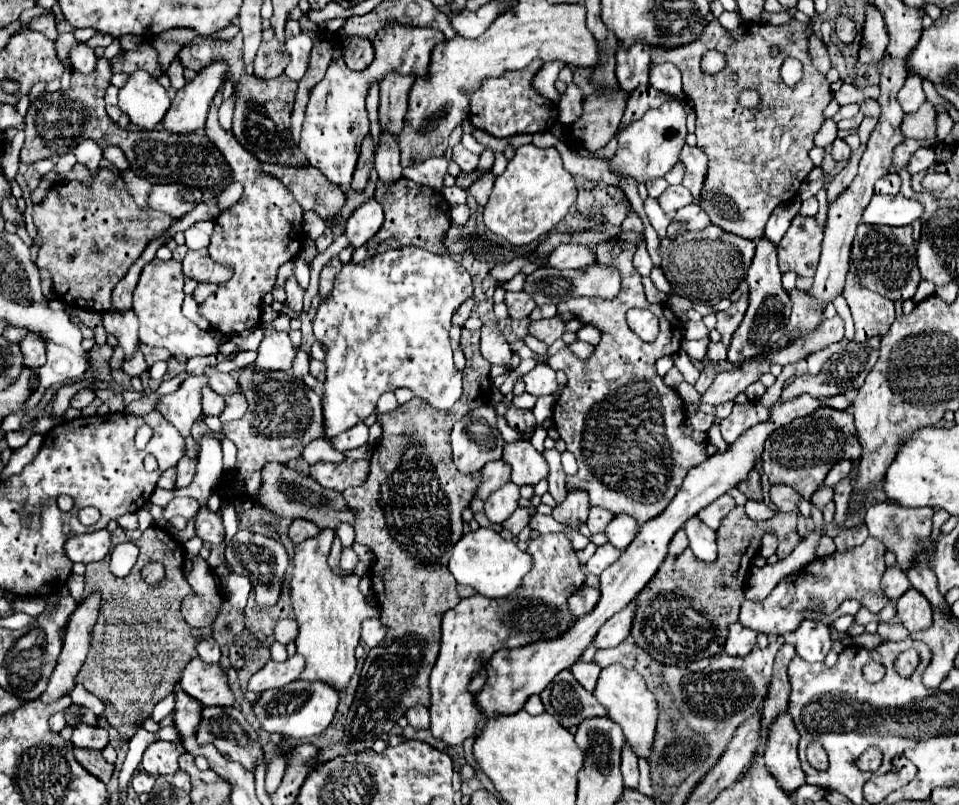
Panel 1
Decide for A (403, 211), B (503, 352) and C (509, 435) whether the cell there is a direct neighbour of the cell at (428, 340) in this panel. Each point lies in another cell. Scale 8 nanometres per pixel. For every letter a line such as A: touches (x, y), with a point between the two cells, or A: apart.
A: touches (397, 248)
B: apart
C: apart

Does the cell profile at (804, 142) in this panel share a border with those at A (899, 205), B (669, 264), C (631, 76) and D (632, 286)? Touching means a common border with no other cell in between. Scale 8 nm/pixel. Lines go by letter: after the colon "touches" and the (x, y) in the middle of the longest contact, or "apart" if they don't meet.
A: apart
B: touches (732, 233)
C: touches (649, 57)
D: apart

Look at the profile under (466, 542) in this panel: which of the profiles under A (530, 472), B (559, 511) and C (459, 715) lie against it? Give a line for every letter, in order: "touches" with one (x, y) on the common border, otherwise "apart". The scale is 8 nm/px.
A: apart
B: apart
C: touches (518, 586)

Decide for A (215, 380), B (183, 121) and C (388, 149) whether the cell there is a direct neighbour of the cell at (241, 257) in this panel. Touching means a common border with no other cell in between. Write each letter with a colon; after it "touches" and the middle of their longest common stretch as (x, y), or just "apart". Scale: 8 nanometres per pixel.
A: apart
B: touches (206, 116)
C: apart

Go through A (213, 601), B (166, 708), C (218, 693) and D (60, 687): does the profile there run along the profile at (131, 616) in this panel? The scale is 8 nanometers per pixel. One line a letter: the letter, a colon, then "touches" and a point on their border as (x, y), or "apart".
A: touches (181, 610)
B: touches (159, 701)
C: touches (183, 669)
D: touches (92, 629)

